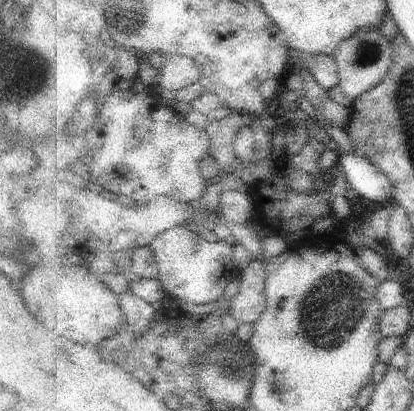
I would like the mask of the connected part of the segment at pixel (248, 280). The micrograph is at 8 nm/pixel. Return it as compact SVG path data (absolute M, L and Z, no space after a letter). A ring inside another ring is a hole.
M253 258L248 267L241 270L241 285L233 295L228 311L232 317L243 323L260 321L268 309L266 260Z

